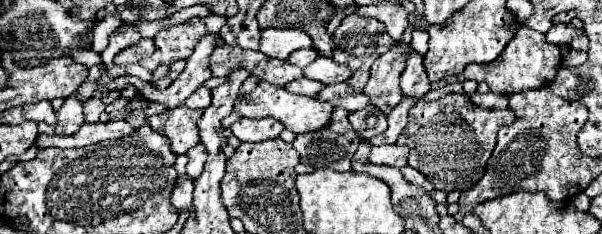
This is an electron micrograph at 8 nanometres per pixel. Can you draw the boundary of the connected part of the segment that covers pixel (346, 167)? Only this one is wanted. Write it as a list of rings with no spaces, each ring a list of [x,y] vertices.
[[[334,109],[326,127],[296,135],[292,147],[298,149],[300,163],[314,169],[350,171],[360,137],[350,129],[346,115],[344,109]]]

